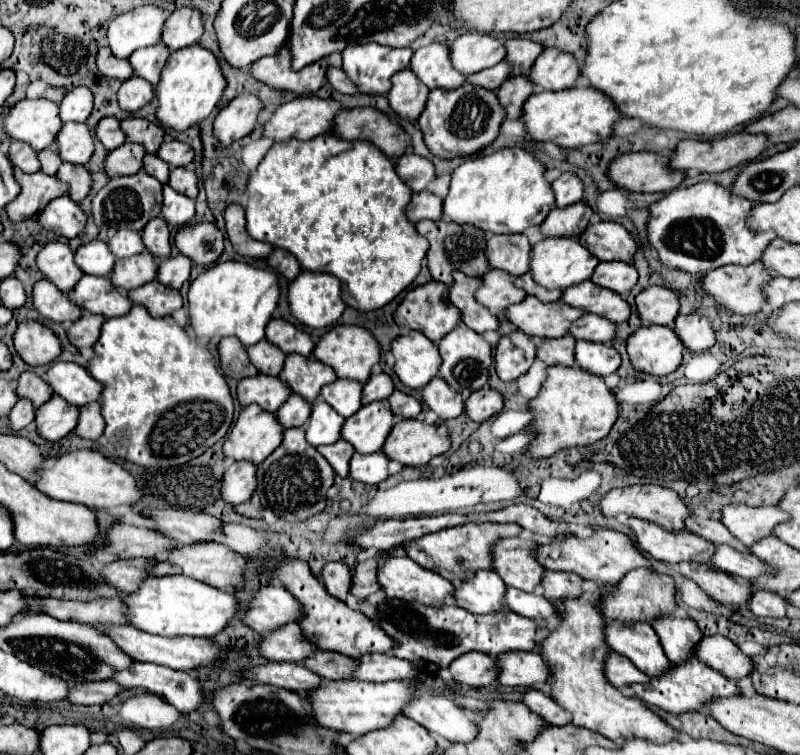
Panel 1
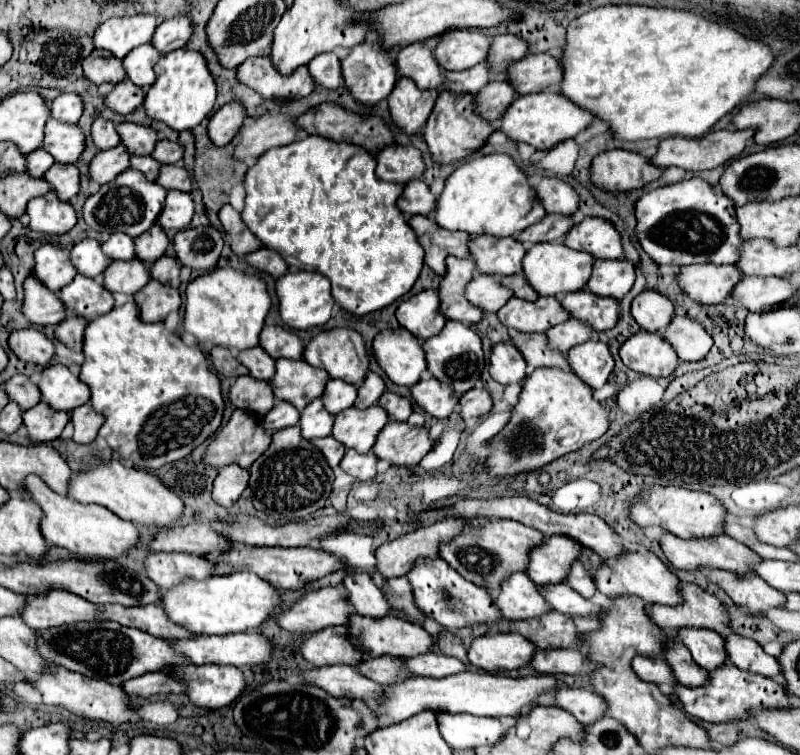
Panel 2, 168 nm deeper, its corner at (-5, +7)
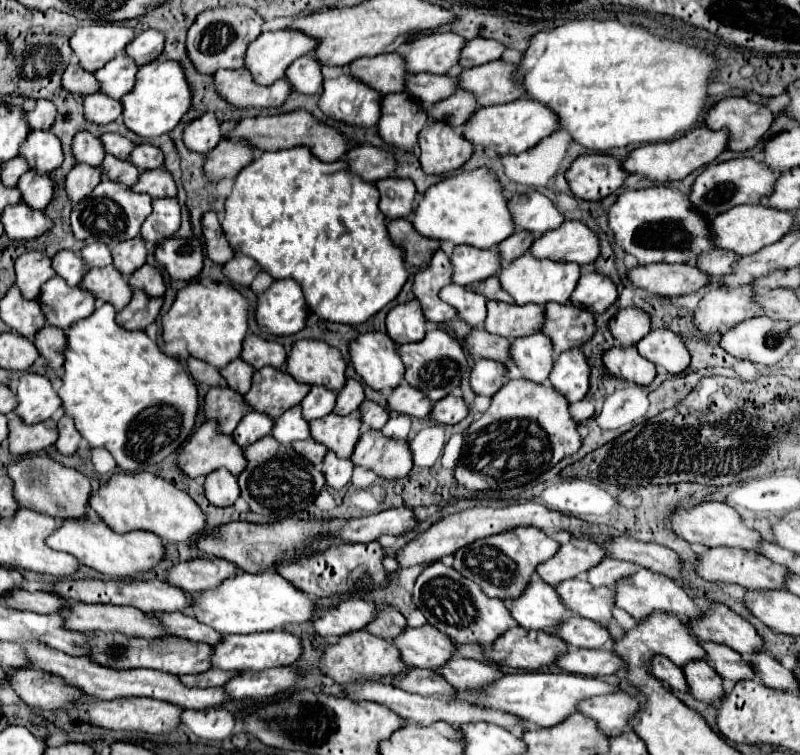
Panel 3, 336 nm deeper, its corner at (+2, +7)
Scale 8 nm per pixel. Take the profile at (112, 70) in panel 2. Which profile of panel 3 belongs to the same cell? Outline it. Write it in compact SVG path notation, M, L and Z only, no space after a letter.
M72 62L62 74L62 88L72 94L94 94L98 92L98 80L94 80L92 72L82 72L82 66Z

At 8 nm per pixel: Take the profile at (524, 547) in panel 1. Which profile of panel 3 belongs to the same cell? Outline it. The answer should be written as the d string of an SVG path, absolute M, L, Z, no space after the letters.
M570 538L566 544L560 546L554 558L538 566L538 576L546 584L560 584L562 580L576 578L588 572L592 566L600 564L606 558L606 550L590 540L574 540Z

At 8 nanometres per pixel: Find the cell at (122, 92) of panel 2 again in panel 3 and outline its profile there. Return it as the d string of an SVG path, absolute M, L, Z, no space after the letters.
M102 92L90 94L84 98L84 118L94 124L108 124L120 118L122 104L118 100L110 100L108 96L102 96Z

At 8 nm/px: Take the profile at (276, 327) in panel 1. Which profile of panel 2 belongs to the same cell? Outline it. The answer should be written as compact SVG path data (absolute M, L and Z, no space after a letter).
M265 326L259 336L259 346L263 346L265 352L271 354L275 360L277 358L301 360L305 350L301 338L295 332L285 330L281 326Z

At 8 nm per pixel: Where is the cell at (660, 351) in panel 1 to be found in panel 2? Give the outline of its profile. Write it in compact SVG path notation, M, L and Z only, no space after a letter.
M639 330L621 348L619 356L623 364L635 372L649 376L669 376L679 364L677 352L661 334Z

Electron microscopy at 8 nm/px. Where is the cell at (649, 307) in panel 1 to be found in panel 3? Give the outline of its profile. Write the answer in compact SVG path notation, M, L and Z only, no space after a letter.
M620 308L608 322L608 330L622 348L628 348L650 332L650 316L638 308Z

